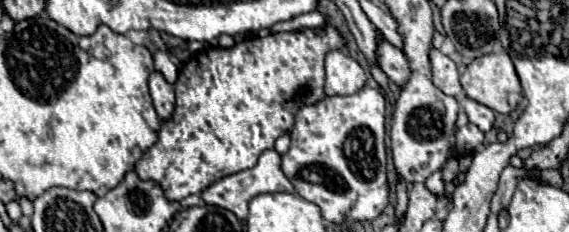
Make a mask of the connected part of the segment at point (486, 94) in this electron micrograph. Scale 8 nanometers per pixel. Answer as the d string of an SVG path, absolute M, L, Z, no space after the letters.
M506 52L474 58L466 66L466 72L460 76L460 84L462 84L462 90L466 92L468 98L472 98L472 100L476 100L476 102L492 108L494 112L500 112L500 114L510 114L518 106L518 102L522 100L522 88L520 88L518 74L516 74L514 64Z

